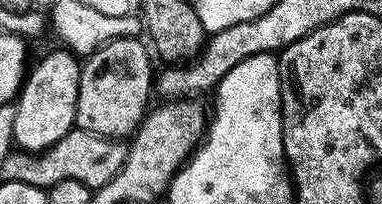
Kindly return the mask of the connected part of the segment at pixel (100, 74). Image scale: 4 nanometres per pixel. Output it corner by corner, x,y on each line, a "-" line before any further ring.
140,37
115,39
87,56
80,69
75,126
107,139
127,140
143,121
150,107
148,98
154,95
151,58
145,40

